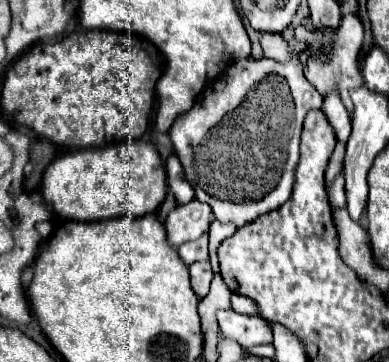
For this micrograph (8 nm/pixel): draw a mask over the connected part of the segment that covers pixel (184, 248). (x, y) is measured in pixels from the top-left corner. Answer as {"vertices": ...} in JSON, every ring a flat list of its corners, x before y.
{"vertices":[[208,234,200,236,200,240,192,240,192,242,182,244,178,248,178,254,186,266,190,266,194,260,206,260,208,258]]}

